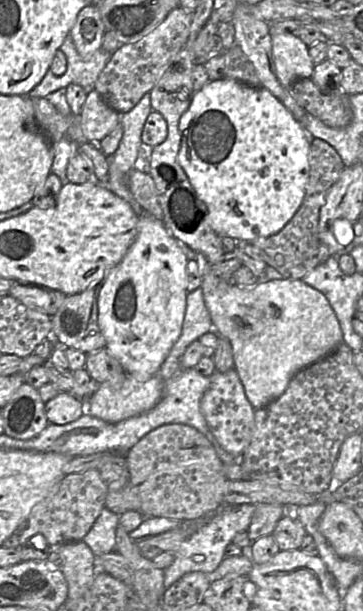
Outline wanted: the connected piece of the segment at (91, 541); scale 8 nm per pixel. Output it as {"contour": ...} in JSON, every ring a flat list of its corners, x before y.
{"contour":[[104,508,83,541,98,557,115,550,120,515]]}

